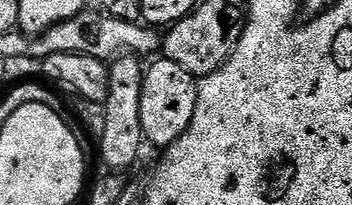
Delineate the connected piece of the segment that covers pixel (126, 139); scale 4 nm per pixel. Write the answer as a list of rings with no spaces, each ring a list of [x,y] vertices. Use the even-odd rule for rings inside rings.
[[[121,54],[111,61],[112,81],[108,98],[103,105],[104,137],[98,140],[98,156],[109,164],[109,169],[124,170],[140,156],[140,147],[145,147],[144,131],[142,130],[142,82],[146,71],[145,65],[131,54]]]

